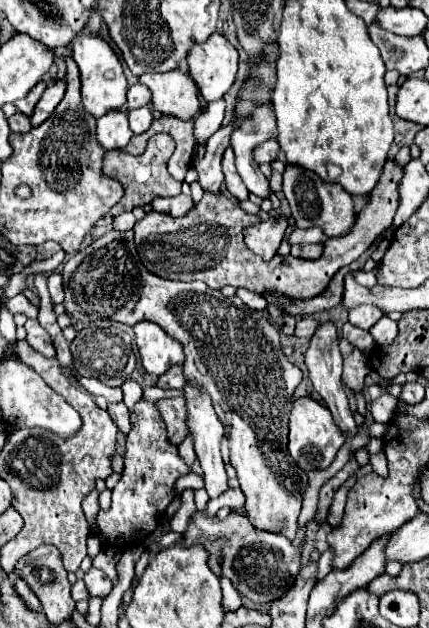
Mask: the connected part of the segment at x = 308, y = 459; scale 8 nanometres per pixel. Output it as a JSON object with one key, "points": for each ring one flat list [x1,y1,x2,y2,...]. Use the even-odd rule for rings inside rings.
{"points":[[301,397,293,403,293,411,289,415,289,453,303,471,327,469,333,463,343,443,345,443,345,433,337,427,327,407,313,401,311,397]]}

